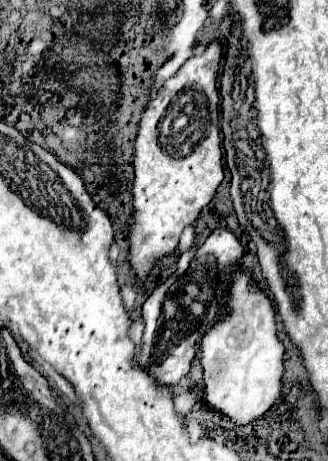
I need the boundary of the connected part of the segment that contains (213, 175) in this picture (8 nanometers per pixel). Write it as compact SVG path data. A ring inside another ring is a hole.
M215 40L201 56L189 58L183 68L163 84L157 98L143 112L135 142L133 212L127 254L127 262L139 282L147 282L151 268L175 252L179 234L197 220L223 180L221 118L217 116L219 58L221 42Z

